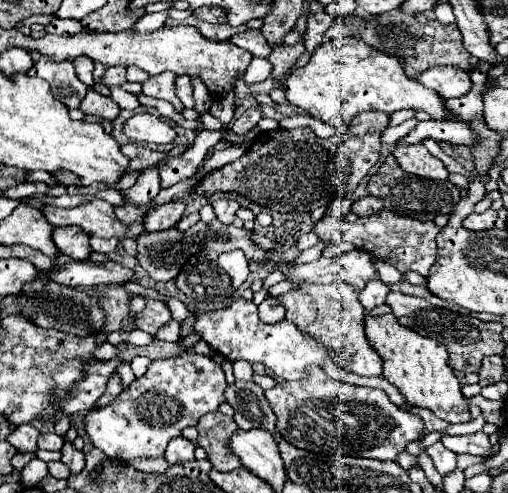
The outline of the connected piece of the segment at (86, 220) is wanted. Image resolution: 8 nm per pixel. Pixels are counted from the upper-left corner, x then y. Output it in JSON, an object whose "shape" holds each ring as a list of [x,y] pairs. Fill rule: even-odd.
{"shape":[[[92,199],[86,205],[78,205],[74,209],[56,209],[56,207],[44,207],[44,217],[54,227],[68,227],[76,225],[84,233],[102,237],[102,239],[118,239],[122,241],[128,235],[128,227],[122,225],[114,217],[114,209],[108,201]]]}

